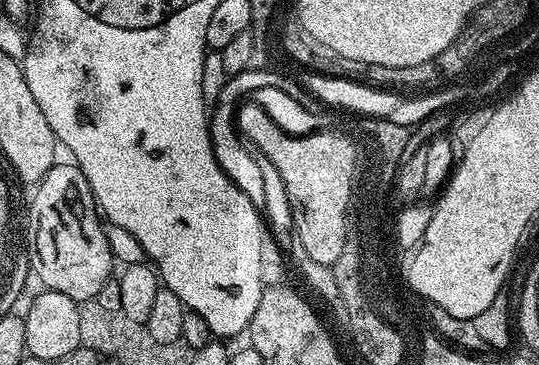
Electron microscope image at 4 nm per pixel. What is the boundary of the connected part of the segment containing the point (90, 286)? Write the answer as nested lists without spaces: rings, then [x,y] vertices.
[[[73,161],[55,162],[52,169],[33,188],[34,200],[30,203],[30,227],[34,230],[34,245],[32,244],[32,271],[42,282],[47,291],[64,293],[64,297],[72,297],[75,303],[81,305],[97,300],[100,285],[104,285],[112,277],[110,271],[116,267],[112,249],[108,245],[106,227],[100,218],[100,212],[94,201],[94,194],[84,177],[84,173]]]

